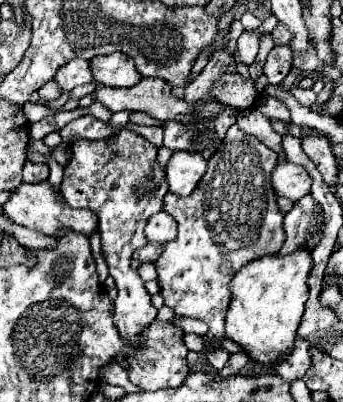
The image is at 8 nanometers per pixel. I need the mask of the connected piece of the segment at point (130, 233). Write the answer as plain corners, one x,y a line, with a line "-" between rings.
122,130
112,142
76,140
70,148
72,158
64,166
60,190
72,208
88,208
98,214
102,252
118,288
118,298
114,300
114,324
126,340
136,340
144,330
144,324
150,324
158,312
150,302
142,278
130,268
132,252
148,242
144,236
146,220
160,212
162,198
168,192
164,168
156,162
158,150
146,138
130,130

